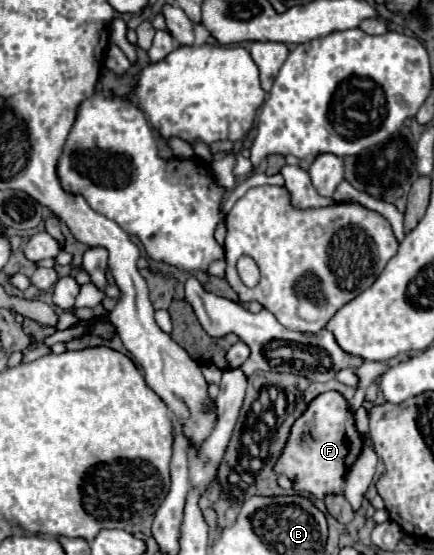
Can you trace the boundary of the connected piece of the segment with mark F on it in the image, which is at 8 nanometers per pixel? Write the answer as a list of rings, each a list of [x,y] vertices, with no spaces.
[[[325,391],[311,399],[301,417],[293,423],[289,439],[275,461],[275,473],[287,475],[293,481],[295,491],[307,491],[317,499],[327,495],[341,495],[345,475],[359,459],[363,437],[357,431],[355,415],[349,409],[347,399],[339,391]]]

